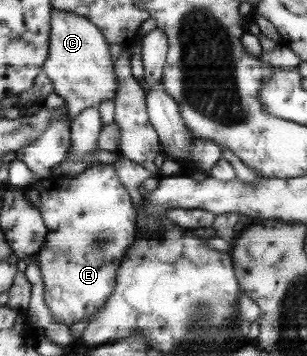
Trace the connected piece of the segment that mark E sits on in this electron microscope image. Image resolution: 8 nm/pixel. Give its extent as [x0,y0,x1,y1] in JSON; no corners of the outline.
[29,164,137,328]

